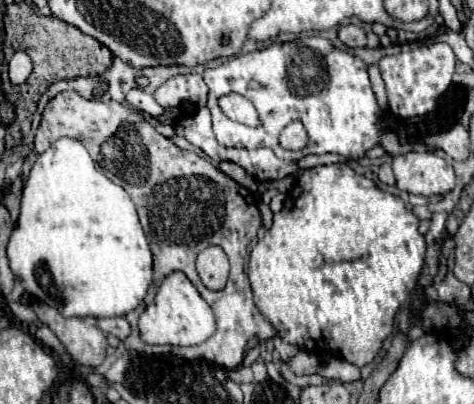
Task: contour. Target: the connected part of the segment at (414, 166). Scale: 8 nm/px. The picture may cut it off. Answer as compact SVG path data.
M406 153L392 161L396 187L414 195L446 195L456 185L452 165L436 153Z

